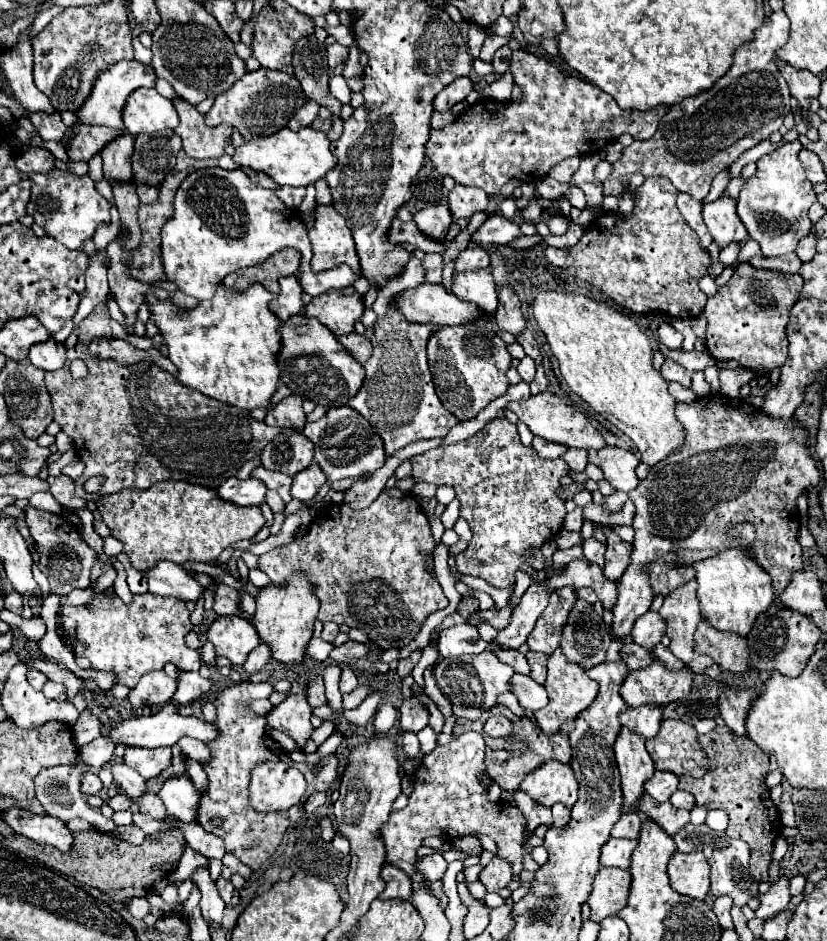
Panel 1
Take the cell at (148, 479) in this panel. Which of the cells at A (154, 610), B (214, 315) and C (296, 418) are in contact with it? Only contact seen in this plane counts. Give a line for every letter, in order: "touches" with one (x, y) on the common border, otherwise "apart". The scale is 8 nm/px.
A: apart
B: touches (210, 396)
C: touches (274, 425)

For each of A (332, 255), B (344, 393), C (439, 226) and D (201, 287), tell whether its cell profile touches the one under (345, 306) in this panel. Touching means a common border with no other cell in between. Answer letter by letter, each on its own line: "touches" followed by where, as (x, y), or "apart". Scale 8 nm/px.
A: apart
B: touches (322, 324)
C: apart
D: touches (331, 290)

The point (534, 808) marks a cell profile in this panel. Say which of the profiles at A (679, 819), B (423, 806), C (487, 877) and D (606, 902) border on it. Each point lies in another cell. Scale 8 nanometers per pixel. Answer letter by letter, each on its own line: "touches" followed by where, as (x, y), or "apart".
A: apart
B: touches (522, 814)
C: apart
D: apart

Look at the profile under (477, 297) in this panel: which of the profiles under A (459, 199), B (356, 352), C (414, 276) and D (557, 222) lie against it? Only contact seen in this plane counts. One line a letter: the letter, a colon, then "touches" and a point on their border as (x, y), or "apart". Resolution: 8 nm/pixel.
A: apart
B: apart
C: apart
D: apart

